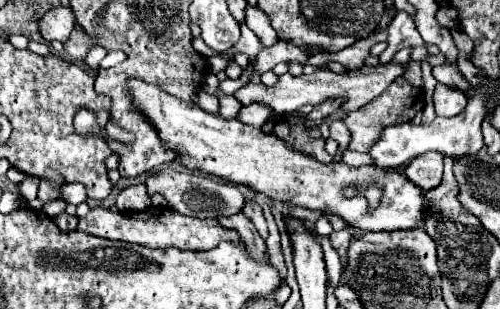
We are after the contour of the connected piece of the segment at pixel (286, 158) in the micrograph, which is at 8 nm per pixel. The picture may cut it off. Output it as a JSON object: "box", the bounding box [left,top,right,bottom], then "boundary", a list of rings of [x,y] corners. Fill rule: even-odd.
{"box":[128,79,426,231],"boundary":[[[130,79],[128,89],[134,106],[142,109],[150,121],[154,121],[162,141],[166,141],[166,147],[178,151],[178,159],[190,169],[204,169],[232,183],[248,185],[272,201],[338,215],[350,227],[360,231],[396,231],[424,227],[426,197],[418,185],[414,185],[404,173],[396,169],[380,169],[374,165],[348,167],[342,161],[322,163],[302,151],[296,151],[276,135],[266,135],[262,129],[244,125],[236,119],[226,121],[218,115],[210,115],[196,105],[182,105],[182,101],[176,97],[162,93],[144,81]],[[372,183],[382,189],[382,201],[374,209],[370,209],[366,199],[366,189]],[[348,187],[356,189],[356,195],[346,197],[344,189]]]}

